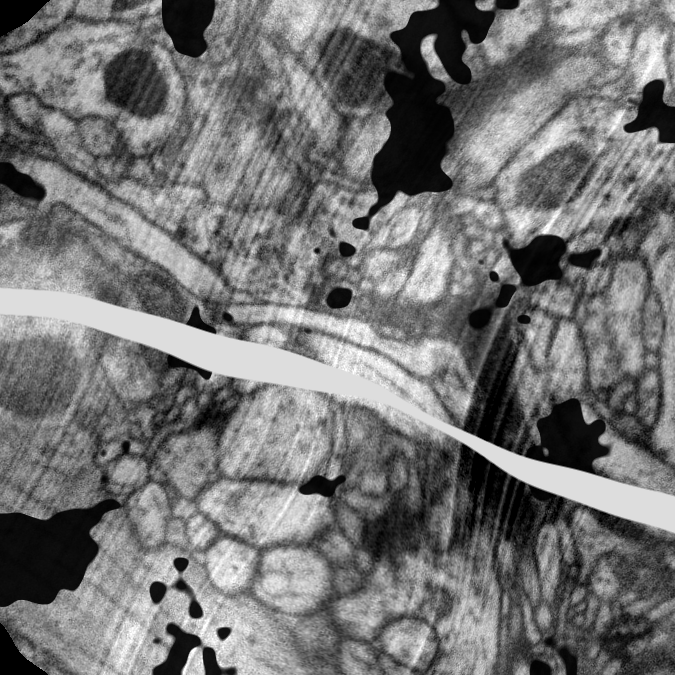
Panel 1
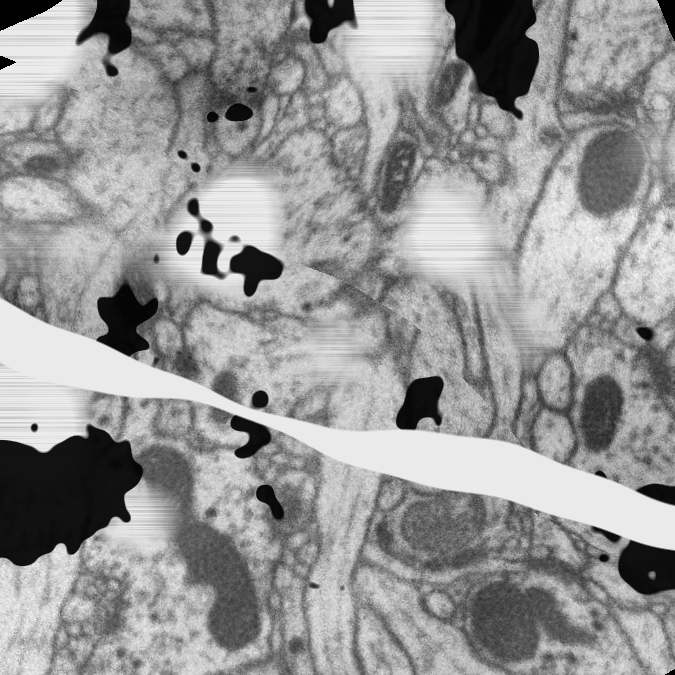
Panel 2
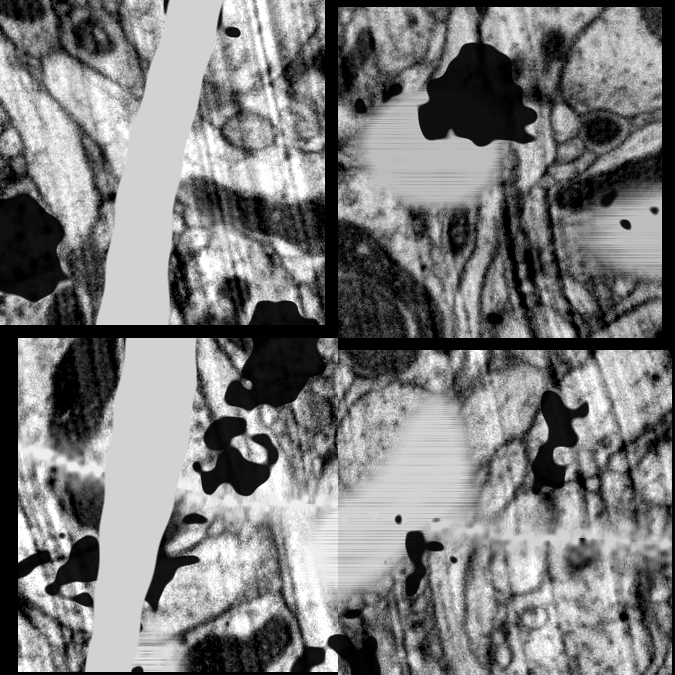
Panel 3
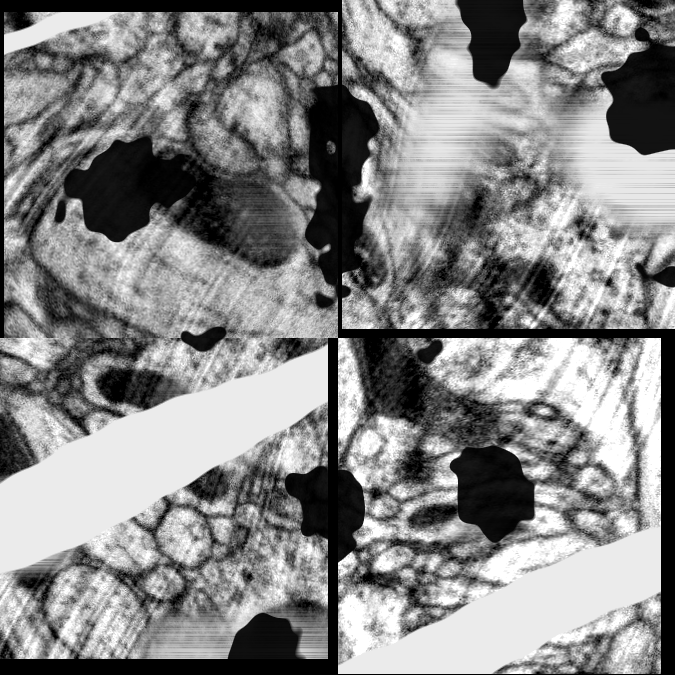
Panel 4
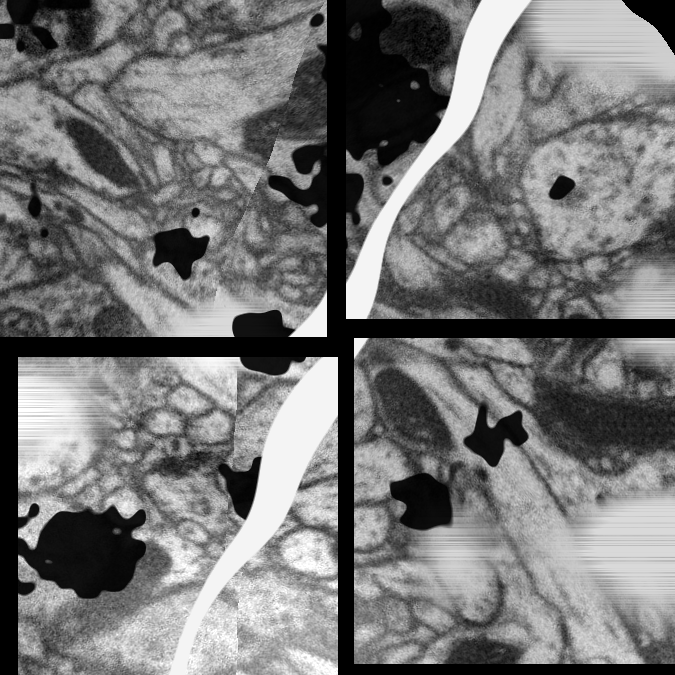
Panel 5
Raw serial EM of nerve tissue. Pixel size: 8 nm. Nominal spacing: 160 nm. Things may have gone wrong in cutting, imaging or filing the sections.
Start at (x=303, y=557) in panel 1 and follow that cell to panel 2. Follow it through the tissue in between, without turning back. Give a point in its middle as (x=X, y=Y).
(x=555, y=382)

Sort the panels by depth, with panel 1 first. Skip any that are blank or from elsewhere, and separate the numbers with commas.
1, 5, 4, 2, 3

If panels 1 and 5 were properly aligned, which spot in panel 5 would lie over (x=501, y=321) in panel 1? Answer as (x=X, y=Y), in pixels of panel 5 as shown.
(x=531, y=302)

